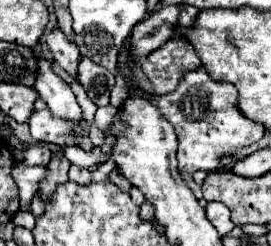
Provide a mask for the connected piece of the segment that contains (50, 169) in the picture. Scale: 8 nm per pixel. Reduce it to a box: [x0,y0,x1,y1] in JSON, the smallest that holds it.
[39,152,71,198]

